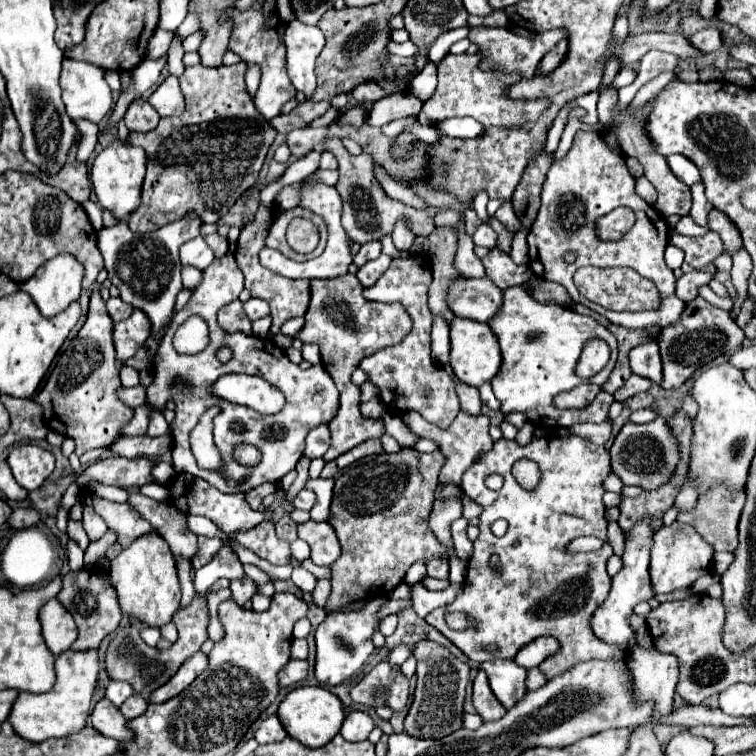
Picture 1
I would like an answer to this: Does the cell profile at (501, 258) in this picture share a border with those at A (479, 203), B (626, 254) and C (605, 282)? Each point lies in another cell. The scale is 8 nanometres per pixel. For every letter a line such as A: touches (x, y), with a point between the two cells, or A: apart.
A: apart
B: touches (531, 269)
C: apart

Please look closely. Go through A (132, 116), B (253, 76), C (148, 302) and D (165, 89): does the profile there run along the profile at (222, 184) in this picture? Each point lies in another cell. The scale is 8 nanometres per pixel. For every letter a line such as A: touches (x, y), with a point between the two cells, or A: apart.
A: touches (148, 130)
B: touches (245, 85)
C: touches (198, 216)
D: touches (184, 101)

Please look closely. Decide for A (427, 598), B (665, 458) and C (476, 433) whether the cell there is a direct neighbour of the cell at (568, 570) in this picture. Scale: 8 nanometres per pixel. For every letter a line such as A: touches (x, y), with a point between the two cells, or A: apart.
A: touches (446, 604)
B: touches (610, 459)
C: touches (474, 462)

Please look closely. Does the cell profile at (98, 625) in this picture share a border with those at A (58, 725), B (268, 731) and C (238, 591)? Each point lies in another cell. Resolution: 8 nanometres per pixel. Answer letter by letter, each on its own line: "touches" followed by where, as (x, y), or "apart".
A: touches (82, 650)
B: apart
C: apart

